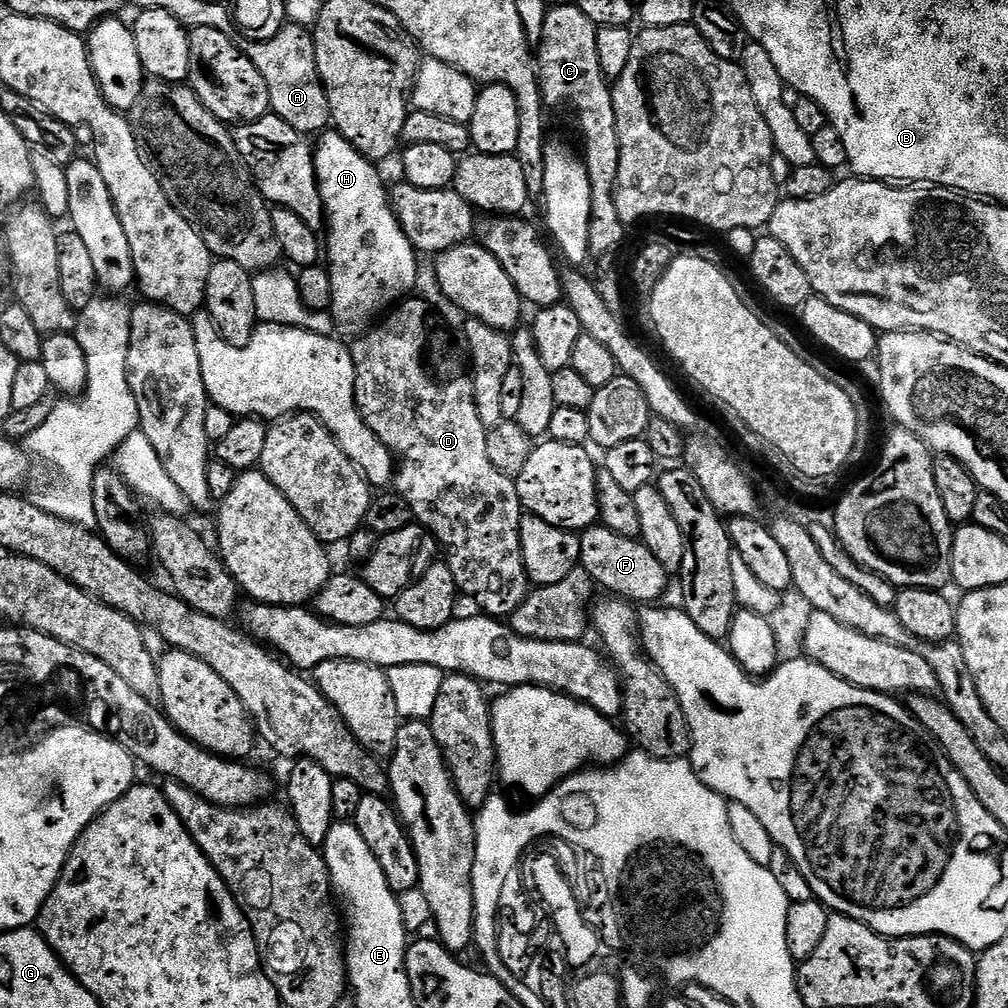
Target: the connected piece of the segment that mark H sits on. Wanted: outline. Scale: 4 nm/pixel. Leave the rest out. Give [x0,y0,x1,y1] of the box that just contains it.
[313,130,418,338]

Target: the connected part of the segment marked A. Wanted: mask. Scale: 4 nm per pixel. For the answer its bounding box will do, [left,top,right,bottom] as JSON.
[246,23,329,134]

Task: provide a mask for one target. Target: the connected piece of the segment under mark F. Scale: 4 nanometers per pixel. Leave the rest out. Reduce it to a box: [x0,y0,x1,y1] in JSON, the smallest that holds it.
[579,526,670,606]

